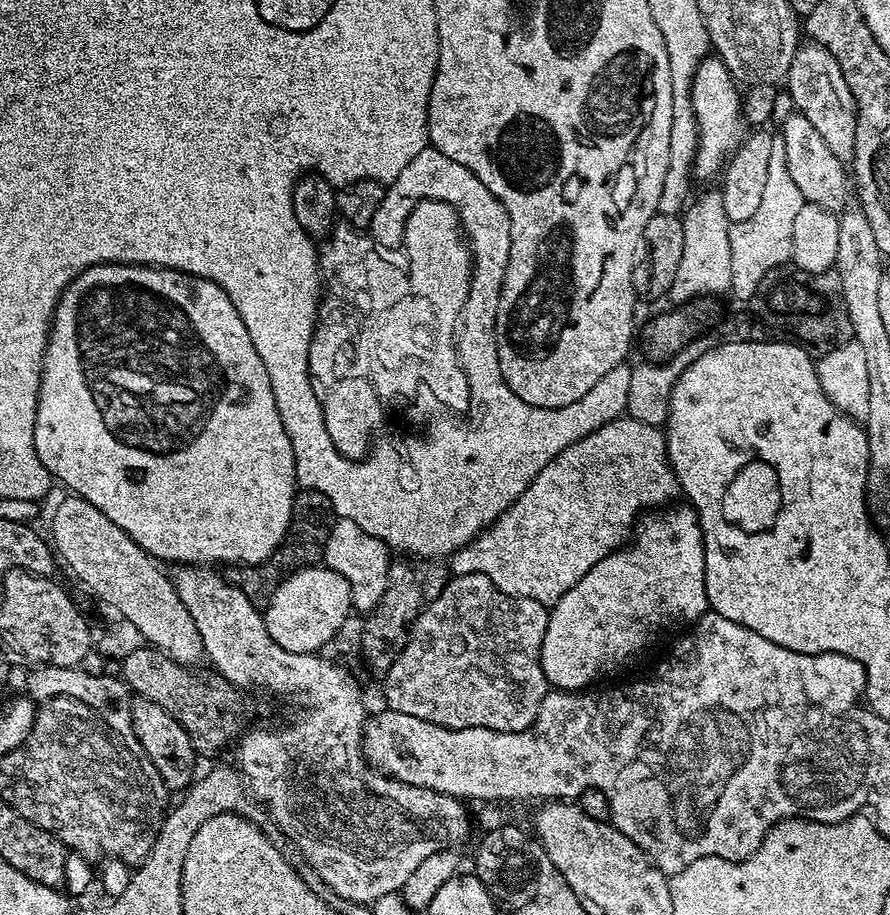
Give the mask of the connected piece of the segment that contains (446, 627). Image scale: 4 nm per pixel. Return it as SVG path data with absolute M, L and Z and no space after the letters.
M452 576L442 594L438 594L438 598L434 598L434 602L430 602L413 622L406 646L388 671L388 688L392 692L408 692L410 699L421 700L424 704L440 704L443 719L458 722L462 728L489 728L499 732L526 730L538 718L550 685L488 684L488 676L492 676L492 680L540 680L543 672L540 665L542 638L546 634L548 614L549 609L542 602L506 594L498 590L488 576Z

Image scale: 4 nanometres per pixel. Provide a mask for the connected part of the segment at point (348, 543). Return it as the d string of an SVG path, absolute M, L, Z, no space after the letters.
M337 519L332 526L332 533L326 542L323 567L336 571L346 578L352 591L352 607L358 613L367 614L378 606L382 594L388 585L388 565L390 563L390 549L383 540L374 538L349 520Z

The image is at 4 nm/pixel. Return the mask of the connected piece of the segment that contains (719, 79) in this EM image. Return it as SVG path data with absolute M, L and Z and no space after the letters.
M715 54L705 56L692 79L692 109L698 122L700 141L692 175L697 181L712 180L723 173L726 165L740 149L746 135L746 121L742 107L742 92L736 89L733 73Z

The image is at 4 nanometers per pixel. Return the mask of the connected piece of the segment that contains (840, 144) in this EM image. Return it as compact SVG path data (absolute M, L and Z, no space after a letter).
M804 42L788 64L788 96L796 107L793 109L806 117L814 130L818 130L822 142L830 148L830 154L840 161L851 161L856 133L856 100L850 94L850 86L834 54L826 51L821 44Z

